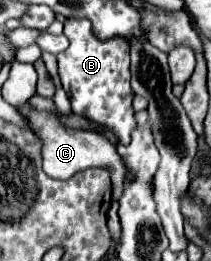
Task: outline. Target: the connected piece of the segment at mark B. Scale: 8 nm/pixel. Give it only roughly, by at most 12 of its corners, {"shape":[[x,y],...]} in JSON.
{"shape":[[69,18],[59,78],[75,114],[129,144],[129,44]]}

